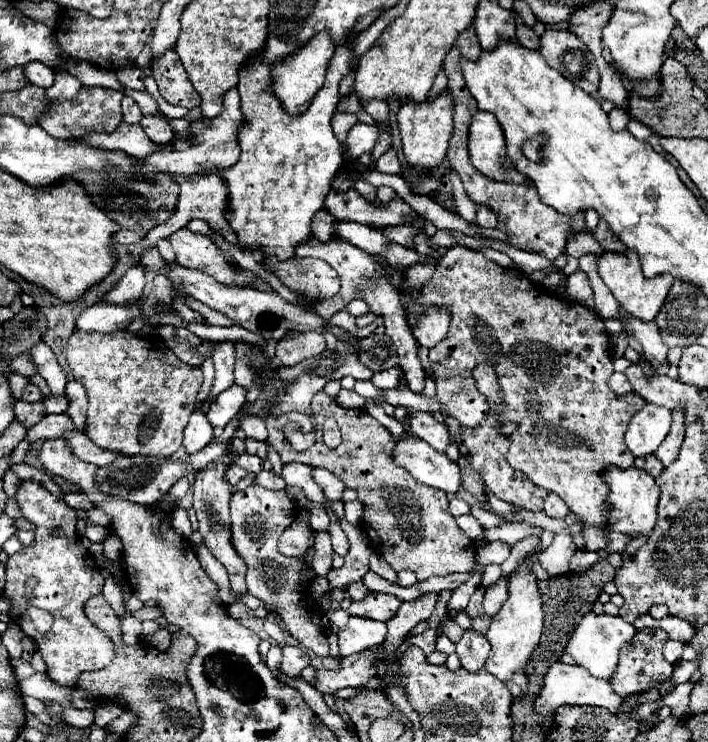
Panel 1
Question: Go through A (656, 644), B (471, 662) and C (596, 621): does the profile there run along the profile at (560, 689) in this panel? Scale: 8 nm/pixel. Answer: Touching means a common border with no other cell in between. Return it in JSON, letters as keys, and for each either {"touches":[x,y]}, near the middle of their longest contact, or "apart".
{"A":{"touches":[613,690]},"B":"apart","C":{"touches":[591,673]}}

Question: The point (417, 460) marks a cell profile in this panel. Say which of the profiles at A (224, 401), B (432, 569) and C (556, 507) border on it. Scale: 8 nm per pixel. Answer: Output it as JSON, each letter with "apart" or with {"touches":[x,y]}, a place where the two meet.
{"A":"apart","B":{"touches":[412,475]},"C":"apart"}

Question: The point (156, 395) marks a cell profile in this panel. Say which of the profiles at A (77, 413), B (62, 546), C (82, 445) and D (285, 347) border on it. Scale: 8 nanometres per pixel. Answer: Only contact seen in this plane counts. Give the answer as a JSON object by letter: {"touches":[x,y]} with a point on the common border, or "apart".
{"A":{"touches":[87,402]},"B":"apart","C":{"touches":[102,446]},"D":"apart"}

